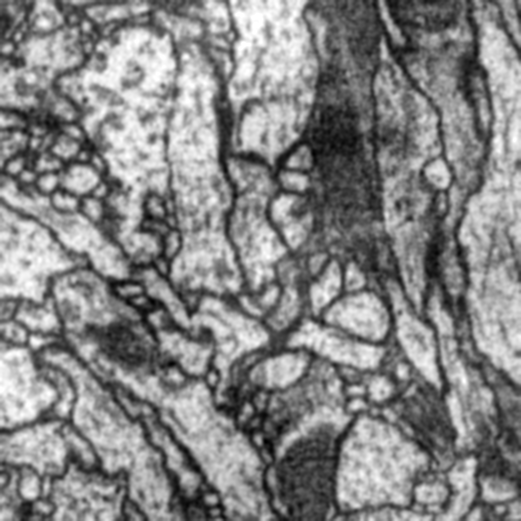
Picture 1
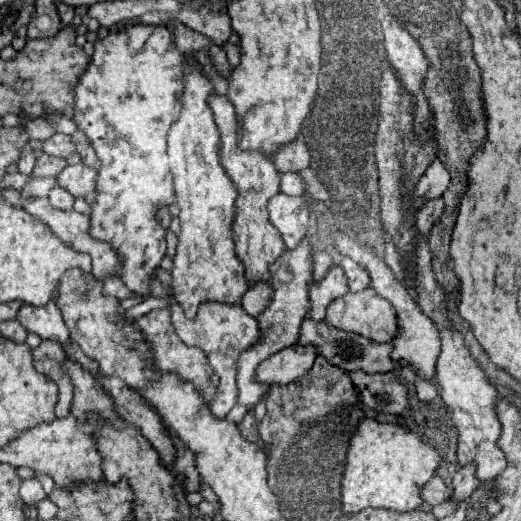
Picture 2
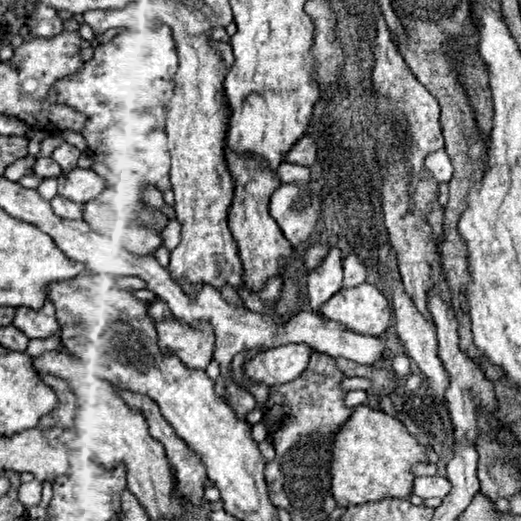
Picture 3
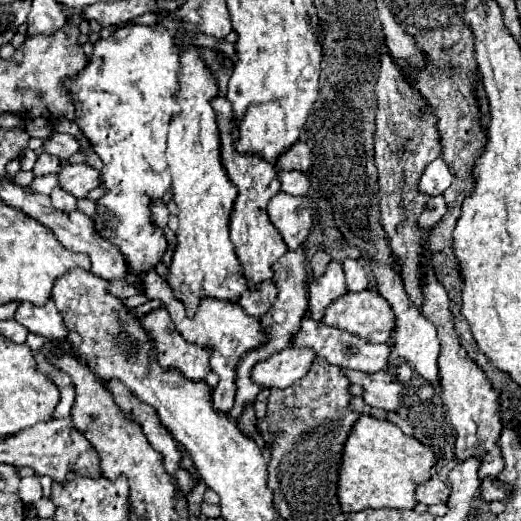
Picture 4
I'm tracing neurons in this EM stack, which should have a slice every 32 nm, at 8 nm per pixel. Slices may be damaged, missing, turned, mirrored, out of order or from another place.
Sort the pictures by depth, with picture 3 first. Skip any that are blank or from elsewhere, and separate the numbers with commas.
3, 1, 4, 2

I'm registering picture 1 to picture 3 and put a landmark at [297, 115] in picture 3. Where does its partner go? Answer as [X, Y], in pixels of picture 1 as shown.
[296, 121]

